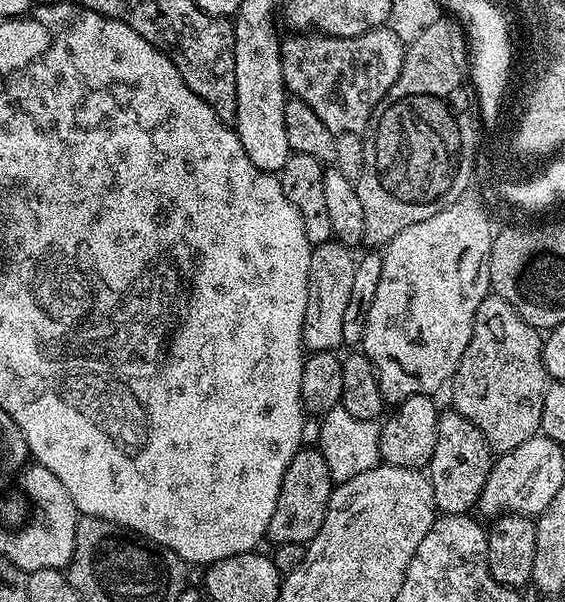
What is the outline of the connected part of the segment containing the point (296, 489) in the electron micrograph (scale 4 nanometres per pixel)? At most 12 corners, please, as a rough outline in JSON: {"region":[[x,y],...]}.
{"region":[[301,447],[286,466],[268,527],[273,545],[322,530],[334,481],[324,455]]}

